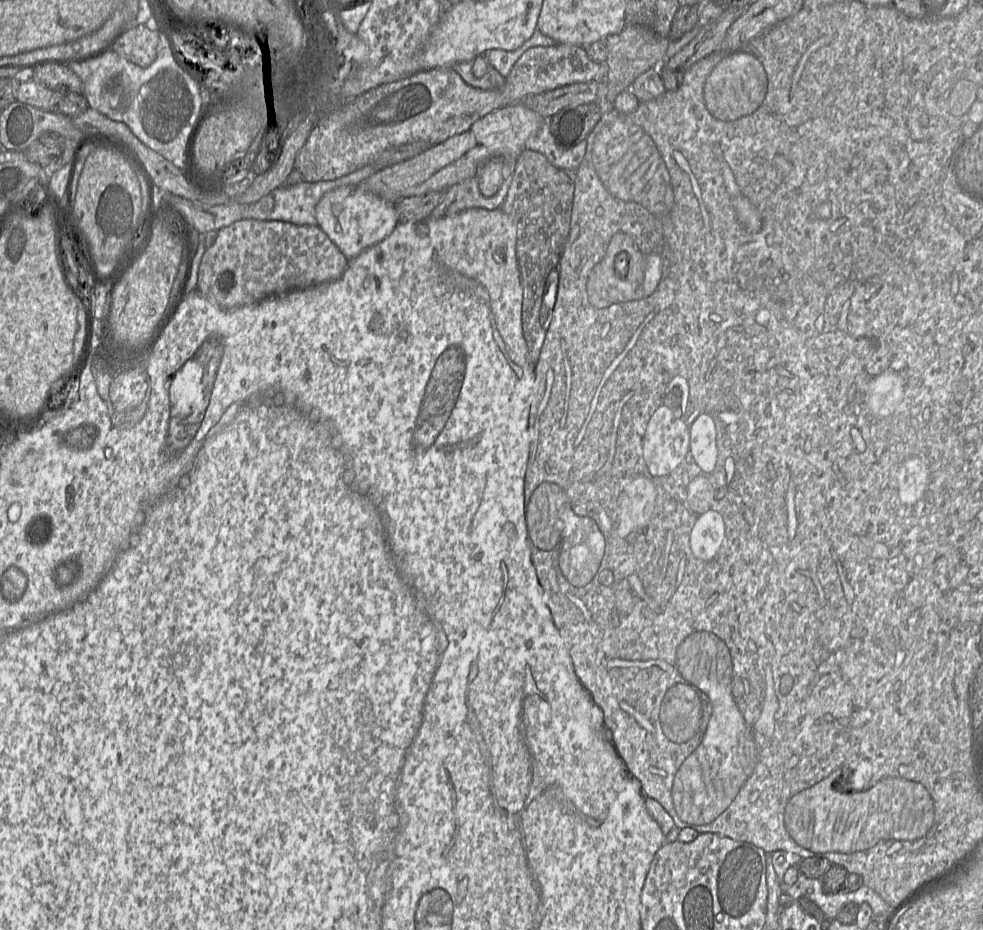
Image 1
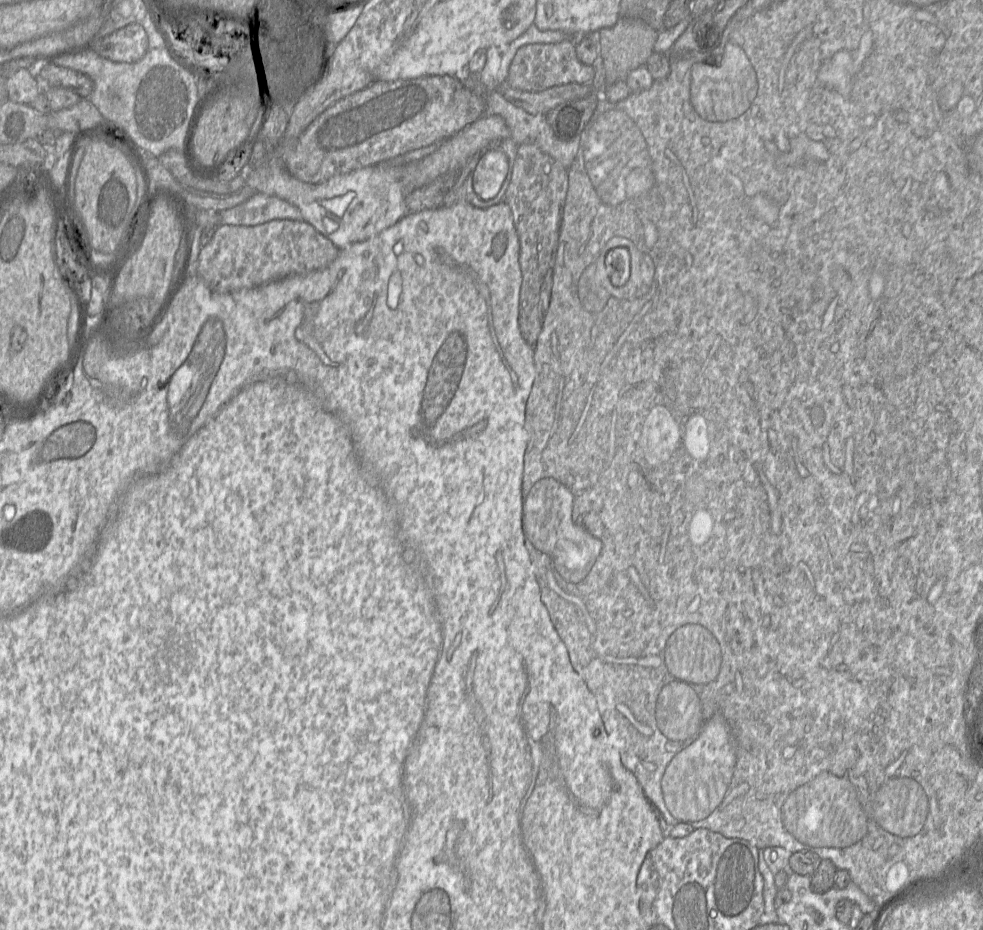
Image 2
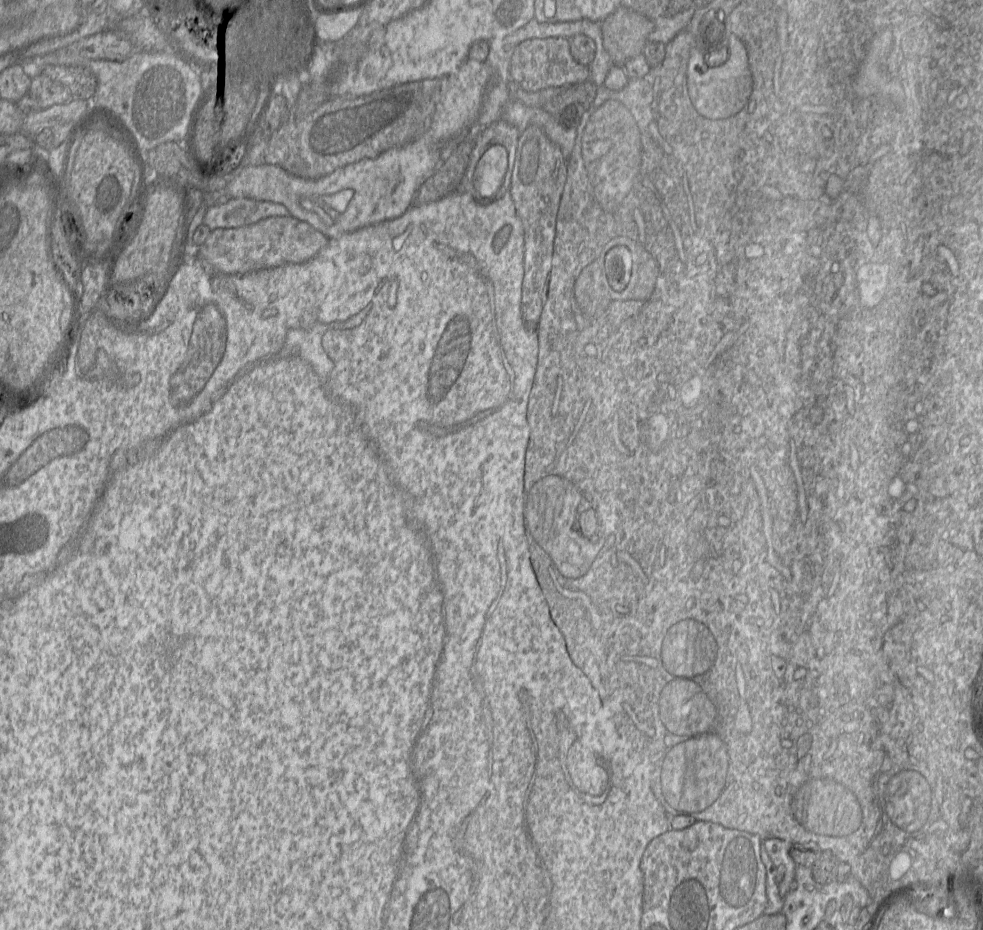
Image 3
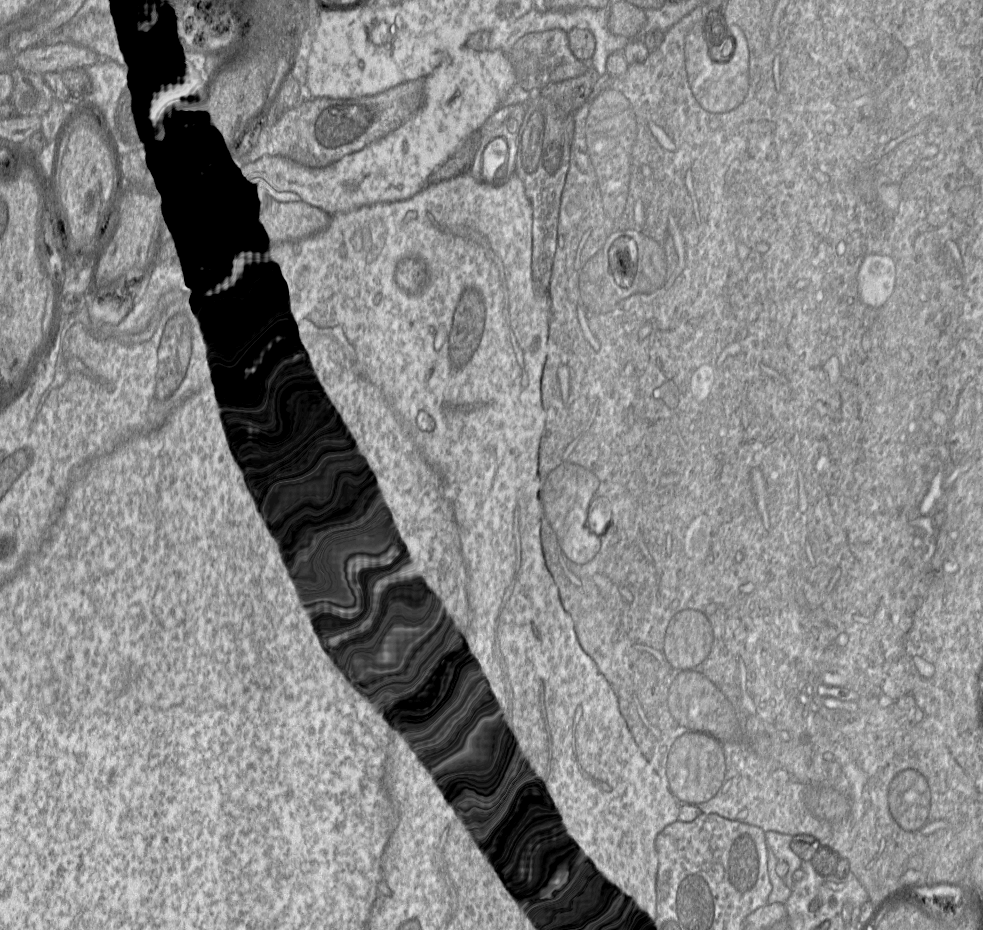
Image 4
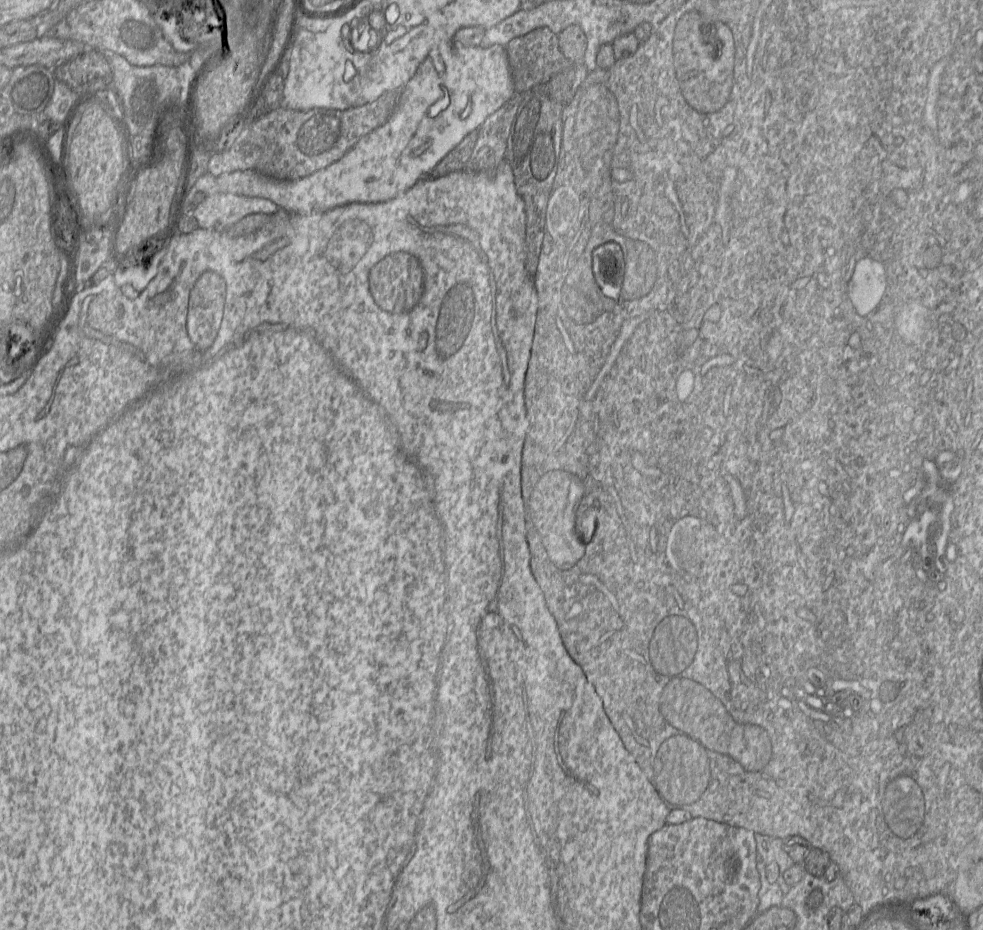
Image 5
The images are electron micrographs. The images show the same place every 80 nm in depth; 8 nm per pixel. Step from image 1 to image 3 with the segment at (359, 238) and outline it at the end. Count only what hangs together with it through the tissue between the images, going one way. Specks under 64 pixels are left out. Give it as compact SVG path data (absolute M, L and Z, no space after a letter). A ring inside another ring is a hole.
M468 58L456 71L443 78L434 78L442 80L441 99L427 130L409 143L393 147L376 158L362 159L317 179L302 178L272 164L246 166L229 181L225 192L231 197L280 203L288 209L291 216L309 223L328 238L339 237L368 225L398 218L414 204L420 185L443 161L441 143L477 125L491 76L492 69L487 63Z

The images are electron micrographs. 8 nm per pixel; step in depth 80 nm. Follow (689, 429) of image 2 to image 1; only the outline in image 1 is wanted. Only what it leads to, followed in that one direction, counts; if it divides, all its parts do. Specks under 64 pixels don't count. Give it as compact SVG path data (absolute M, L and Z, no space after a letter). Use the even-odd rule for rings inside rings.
M708 414L699 415L690 427L690 449L688 454L694 456L696 462L705 471L711 471L716 463L716 428L713 418Z

